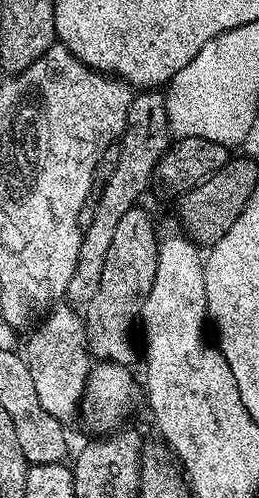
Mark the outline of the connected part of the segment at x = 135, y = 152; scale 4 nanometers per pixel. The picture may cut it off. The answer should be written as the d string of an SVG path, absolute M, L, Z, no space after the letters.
M158 90L141 91L132 99L130 112L127 114L127 126L118 140L118 164L109 178L105 179L90 224L87 223L81 233L75 275L71 277L65 294L73 305L86 306L92 302L98 284L101 283L103 265L111 241L114 240L118 222L130 208L141 201L140 196L145 192L149 182L151 184L153 181L157 160L170 145L166 99L167 97Z

